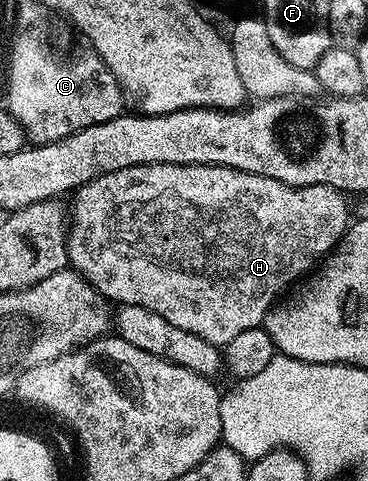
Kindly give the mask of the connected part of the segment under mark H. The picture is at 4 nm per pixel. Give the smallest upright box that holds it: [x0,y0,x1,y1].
[67,164,350,348]

